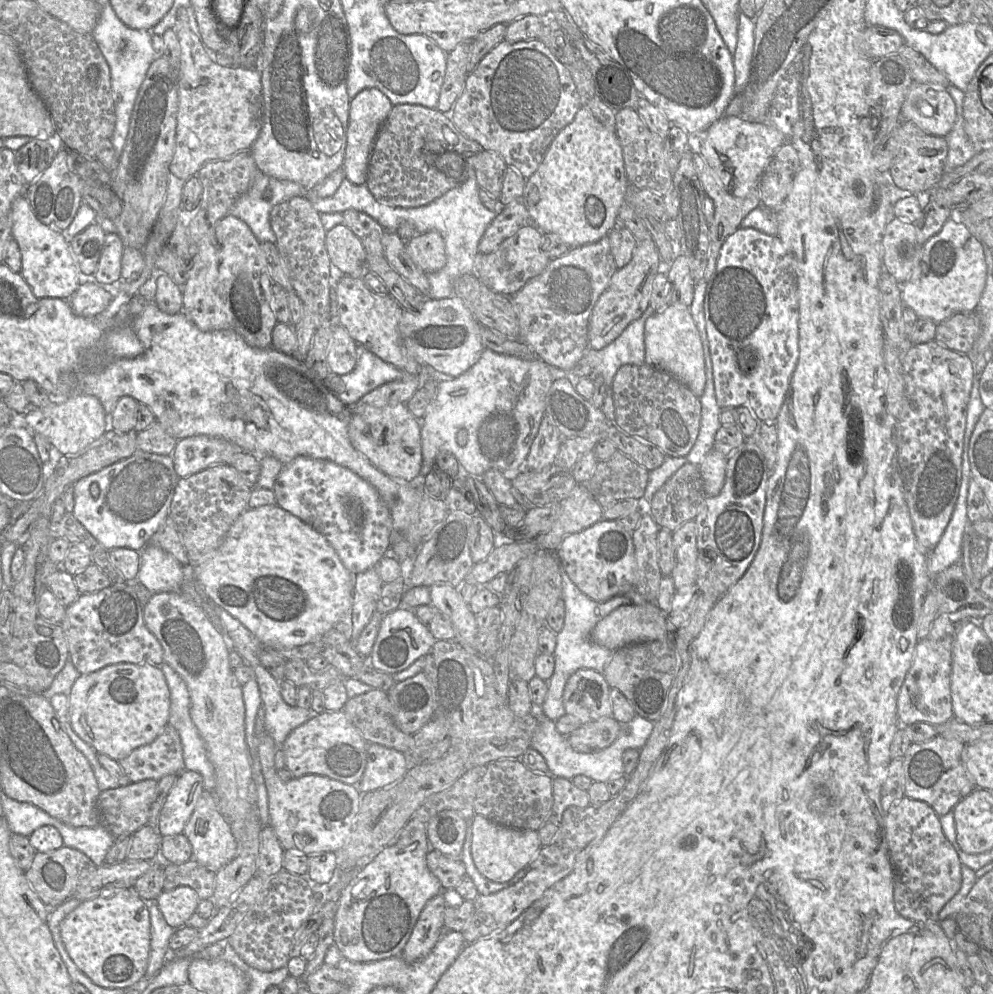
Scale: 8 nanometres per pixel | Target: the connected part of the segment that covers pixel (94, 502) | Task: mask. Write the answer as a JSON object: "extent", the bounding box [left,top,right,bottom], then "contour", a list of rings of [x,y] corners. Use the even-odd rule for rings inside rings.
{"extent":[72,450,180,550],"contour":[[[136,450],[132,456],[81,478],[73,485],[75,504],[72,515],[107,550],[143,550],[169,515],[180,479],[175,472],[172,456],[173,453],[159,455]],[[92,484],[97,484],[100,490],[97,498],[90,493]]]}

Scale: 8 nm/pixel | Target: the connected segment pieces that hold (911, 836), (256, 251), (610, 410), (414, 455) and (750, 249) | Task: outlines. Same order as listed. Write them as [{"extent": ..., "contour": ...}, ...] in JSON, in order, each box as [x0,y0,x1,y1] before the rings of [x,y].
[{"extent":[885,796,962,922],"contour":[[[904,796],[885,811],[885,830],[896,911],[915,922],[939,921],[939,912],[962,885],[962,862],[943,832],[940,817],[926,802]]]},{"extent":[182,213,278,349],"contour":[[[229,213],[218,221],[211,236],[195,247],[191,267],[182,287],[182,312],[202,332],[233,330],[250,347],[265,349],[272,346],[272,332],[278,323],[273,312],[272,284],[261,242],[243,220]]]},{"extent":[578,306,656,422],"contour":[[[648,306],[643,314],[632,321],[623,332],[603,349],[589,348],[578,364],[588,364],[595,376],[601,376],[606,384],[606,397],[602,411],[609,422],[615,422],[613,380],[618,369],[626,364],[645,364],[644,327],[648,317],[656,310]]]},{"extent":[348,403,422,486],"contour":[[[405,403],[381,407],[367,405],[362,410],[356,410],[350,421],[348,435],[355,450],[366,457],[378,470],[396,482],[416,486],[415,483],[410,482],[419,475],[422,464],[421,421],[412,415]]]},{"extent":[704,227,799,423],"contour":[[[739,227],[732,235],[728,236],[723,243],[715,272],[712,278],[707,282],[704,296],[705,327],[713,366],[715,394],[717,403],[721,409],[725,407],[737,408],[738,406],[744,406],[748,408],[759,421],[775,423],[799,357],[799,303],[797,287],[797,278],[791,264],[791,258],[778,236],[767,235],[754,228]]]}]

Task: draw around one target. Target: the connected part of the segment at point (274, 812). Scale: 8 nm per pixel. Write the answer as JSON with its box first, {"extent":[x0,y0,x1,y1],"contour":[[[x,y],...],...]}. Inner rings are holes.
{"extent":[258,734,361,855],"contour":[[[268,734],[259,739],[258,756],[268,795],[269,825],[286,851],[312,855],[339,852],[346,844],[356,822],[361,793],[356,785],[307,774],[283,782],[277,775],[274,756],[277,747]]]}

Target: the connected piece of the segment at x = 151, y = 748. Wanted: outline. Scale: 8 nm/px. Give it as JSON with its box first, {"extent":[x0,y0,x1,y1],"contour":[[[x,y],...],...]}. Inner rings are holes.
{"extent":[118,724,185,782],"contour":[[[170,724],[151,743],[134,749],[118,762],[130,782],[158,781],[166,775],[178,775],[185,770],[181,739]]]}

